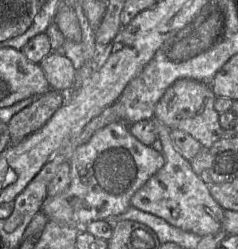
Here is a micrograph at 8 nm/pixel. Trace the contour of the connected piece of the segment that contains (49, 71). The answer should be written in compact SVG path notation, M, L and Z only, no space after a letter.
M51 52L40 63L51 89L71 92L76 85L76 73L71 60L57 52Z

